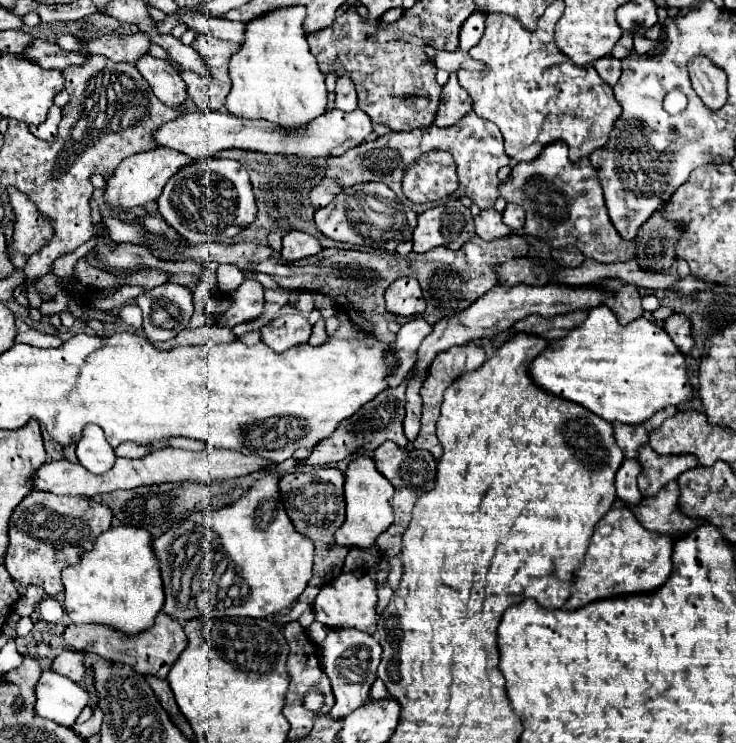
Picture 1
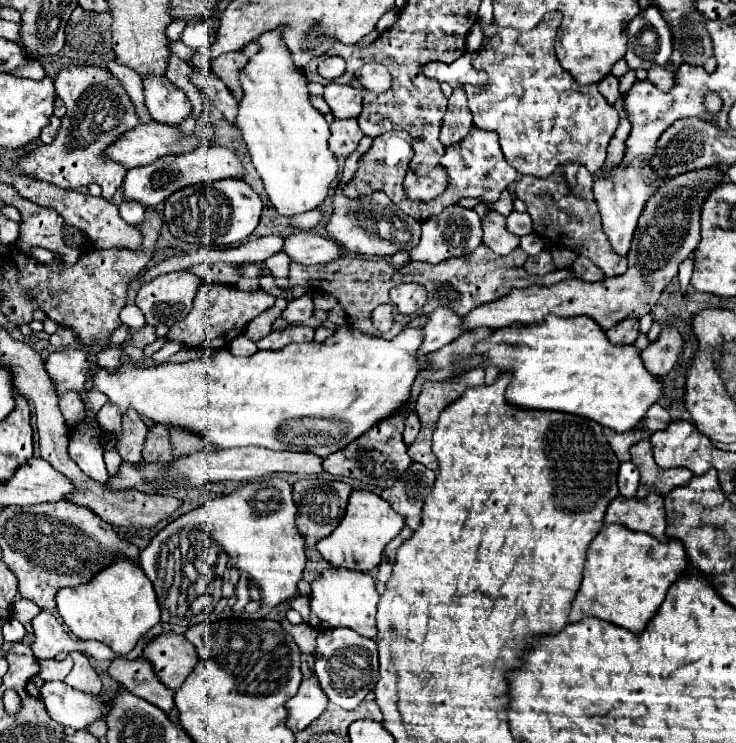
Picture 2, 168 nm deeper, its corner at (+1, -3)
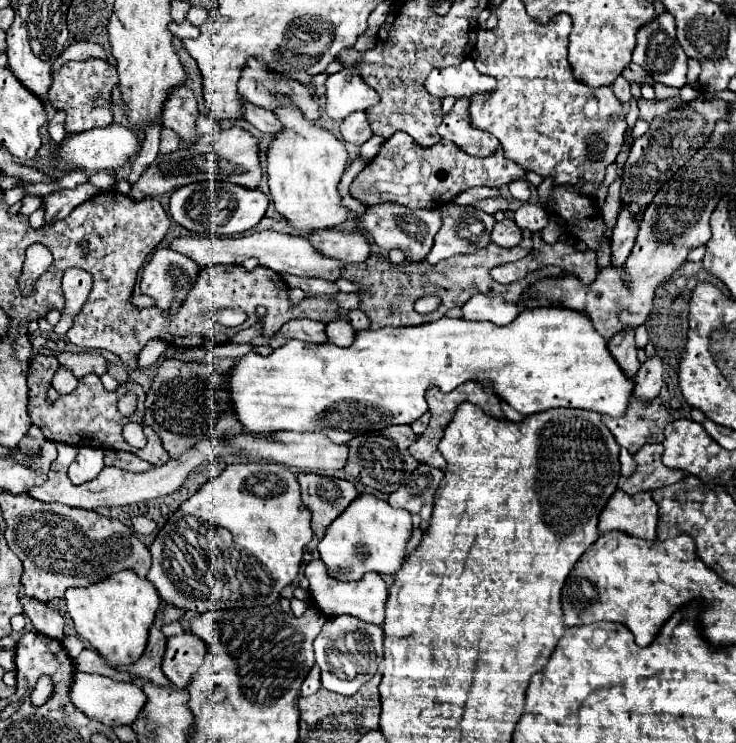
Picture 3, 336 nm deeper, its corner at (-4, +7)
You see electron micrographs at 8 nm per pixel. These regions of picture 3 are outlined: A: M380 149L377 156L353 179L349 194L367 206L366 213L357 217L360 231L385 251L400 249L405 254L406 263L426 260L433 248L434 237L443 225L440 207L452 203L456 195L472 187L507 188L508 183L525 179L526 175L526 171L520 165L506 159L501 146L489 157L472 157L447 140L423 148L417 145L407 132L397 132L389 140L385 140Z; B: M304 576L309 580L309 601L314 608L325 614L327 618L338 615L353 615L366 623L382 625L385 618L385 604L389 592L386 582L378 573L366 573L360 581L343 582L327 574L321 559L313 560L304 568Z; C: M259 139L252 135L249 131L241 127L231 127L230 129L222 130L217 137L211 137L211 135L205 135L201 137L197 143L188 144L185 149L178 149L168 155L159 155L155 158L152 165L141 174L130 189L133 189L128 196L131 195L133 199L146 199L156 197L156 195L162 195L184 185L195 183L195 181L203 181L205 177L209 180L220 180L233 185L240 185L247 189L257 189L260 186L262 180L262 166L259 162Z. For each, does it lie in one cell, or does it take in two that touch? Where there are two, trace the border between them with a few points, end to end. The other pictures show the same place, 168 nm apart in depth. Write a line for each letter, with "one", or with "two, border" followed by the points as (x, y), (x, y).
A: two, border (367, 206), (392, 202), (411, 209), (439, 209)
B: one
C: one

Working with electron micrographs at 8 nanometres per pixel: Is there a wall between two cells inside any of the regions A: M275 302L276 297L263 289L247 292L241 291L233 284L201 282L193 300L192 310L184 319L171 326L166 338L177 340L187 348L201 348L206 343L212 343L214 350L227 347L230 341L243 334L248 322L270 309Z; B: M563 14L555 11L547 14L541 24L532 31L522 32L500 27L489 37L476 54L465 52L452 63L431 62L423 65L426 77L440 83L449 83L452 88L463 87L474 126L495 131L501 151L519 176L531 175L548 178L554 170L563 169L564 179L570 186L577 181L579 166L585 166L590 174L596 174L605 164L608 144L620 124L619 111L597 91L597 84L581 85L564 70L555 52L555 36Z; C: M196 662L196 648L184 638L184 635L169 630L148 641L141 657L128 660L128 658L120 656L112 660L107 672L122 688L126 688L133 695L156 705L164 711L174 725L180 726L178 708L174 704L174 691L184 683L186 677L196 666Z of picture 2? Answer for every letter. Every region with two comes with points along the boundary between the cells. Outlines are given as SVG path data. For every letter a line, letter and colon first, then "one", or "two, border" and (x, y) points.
A: one
B: two, border (473, 54), (472, 64), (482, 70), (488, 79), (483, 85), (465, 83), (462, 86)
C: two, border (140, 657), (145, 658), (152, 665), (154, 673), (173, 691)

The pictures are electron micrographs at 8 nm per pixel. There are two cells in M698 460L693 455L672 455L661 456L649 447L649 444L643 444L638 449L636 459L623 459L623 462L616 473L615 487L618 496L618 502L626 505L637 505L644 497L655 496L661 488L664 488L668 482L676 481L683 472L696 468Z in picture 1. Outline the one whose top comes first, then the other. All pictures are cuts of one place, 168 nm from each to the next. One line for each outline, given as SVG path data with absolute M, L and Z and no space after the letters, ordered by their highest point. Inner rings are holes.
M648 443L639 447L636 460L641 464L638 488L643 497L655 496L668 482L676 481L680 474L698 466L696 456L657 455Z
M623 459L616 473L615 487L618 502L626 505L637 505L643 499L638 488L638 475L641 473L641 464L636 459Z

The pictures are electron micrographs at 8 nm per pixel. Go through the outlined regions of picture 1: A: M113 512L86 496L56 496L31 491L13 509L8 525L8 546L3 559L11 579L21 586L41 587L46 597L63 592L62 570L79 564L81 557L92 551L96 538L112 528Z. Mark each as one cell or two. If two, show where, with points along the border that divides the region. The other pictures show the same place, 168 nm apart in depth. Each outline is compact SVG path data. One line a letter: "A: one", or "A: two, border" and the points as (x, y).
A: one

